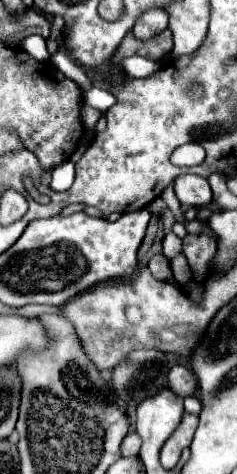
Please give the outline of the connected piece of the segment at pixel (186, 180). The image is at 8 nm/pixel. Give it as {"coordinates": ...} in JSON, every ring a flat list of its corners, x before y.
{"coordinates":[[182,174,174,180,174,192,182,206,206,206,212,200,212,190,206,178]]}

